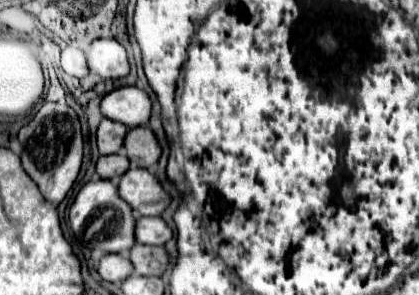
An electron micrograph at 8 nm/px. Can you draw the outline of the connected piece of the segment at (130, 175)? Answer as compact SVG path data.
M132 166L120 178L118 188L120 188L120 196L140 216L160 216L172 202L172 196L164 190L160 180L146 168Z

